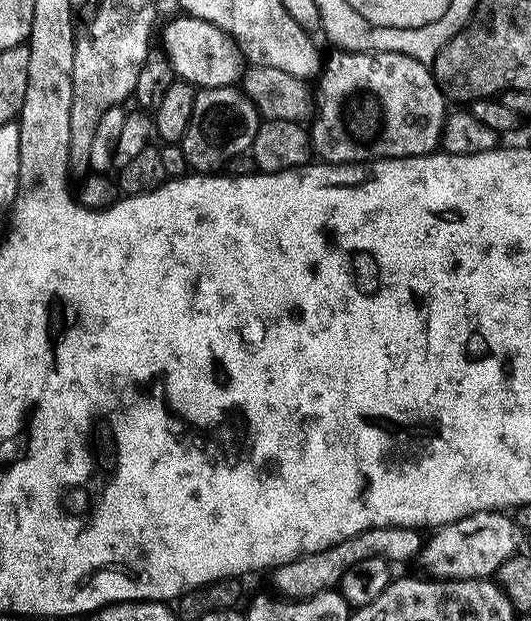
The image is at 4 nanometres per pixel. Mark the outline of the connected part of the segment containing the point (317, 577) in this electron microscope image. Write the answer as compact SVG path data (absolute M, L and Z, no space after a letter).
M400 525L366 529L325 551L310 553L284 565L275 566L273 576L276 587L280 589L276 590L287 599L302 599L325 593L334 590L345 575L345 571L349 571L349 567L353 567L356 563L361 563L361 559L384 557L386 561L392 563L407 561L410 557L418 558L423 552L424 544L424 534L417 529L406 529Z

